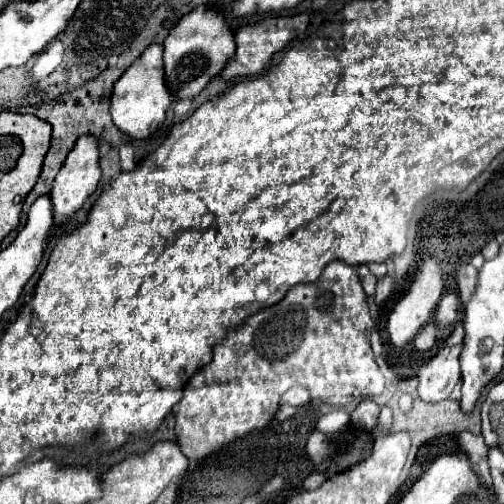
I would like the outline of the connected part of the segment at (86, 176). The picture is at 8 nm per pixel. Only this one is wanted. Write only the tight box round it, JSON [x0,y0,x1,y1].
[51,137,101,229]

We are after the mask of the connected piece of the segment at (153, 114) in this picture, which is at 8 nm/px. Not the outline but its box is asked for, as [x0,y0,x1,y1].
[111,45,171,139]

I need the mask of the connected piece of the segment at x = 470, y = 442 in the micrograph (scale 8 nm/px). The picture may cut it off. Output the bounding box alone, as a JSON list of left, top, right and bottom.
[457,431,487,463]

